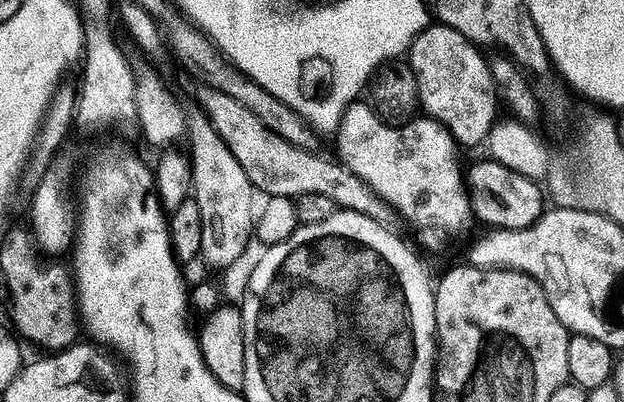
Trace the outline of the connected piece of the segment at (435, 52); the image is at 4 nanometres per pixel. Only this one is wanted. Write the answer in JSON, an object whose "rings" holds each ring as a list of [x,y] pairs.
{"rings":[[[443,25],[425,27],[424,32],[417,36],[406,55],[407,62],[418,81],[418,93],[423,114],[427,118],[441,123],[456,138],[457,144],[464,149],[467,147],[483,148],[487,144],[488,138],[492,136],[492,131],[498,122],[498,116],[496,116],[498,88],[496,79],[492,76],[489,60],[484,60],[484,55],[485,52],[466,37],[462,37],[462,33]]]}

